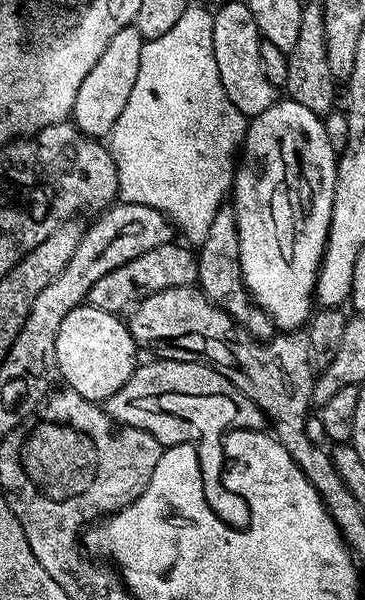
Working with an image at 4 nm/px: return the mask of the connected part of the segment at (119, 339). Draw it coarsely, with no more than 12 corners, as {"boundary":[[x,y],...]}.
{"boundary":[[83,302],[56,334],[57,375],[104,402],[140,349],[117,315]]}

